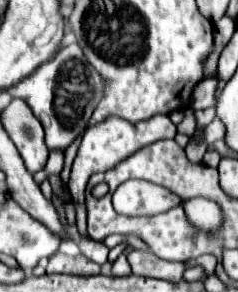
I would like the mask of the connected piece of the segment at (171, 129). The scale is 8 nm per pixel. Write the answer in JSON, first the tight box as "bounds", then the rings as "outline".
{"bounds":[69,116,177,236],"outline":[[[107,116],[103,122],[91,126],[85,132],[79,152],[75,156],[73,168],[71,168],[71,176],[69,176],[69,192],[77,206],[77,228],[81,235],[88,236],[87,211],[83,206],[83,200],[85,200],[85,186],[87,186],[89,176],[95,172],[109,170],[111,166],[115,166],[117,162],[121,162],[123,158],[131,156],[133,152],[137,152],[139,148],[143,148],[147,144],[153,144],[153,142],[165,140],[165,138],[175,138],[175,134],[177,134],[177,126],[169,120],[169,116],[155,116],[155,118],[143,120],[143,122],[129,122],[129,120],[123,120],[117,116]]]}

